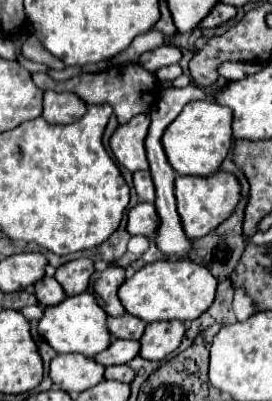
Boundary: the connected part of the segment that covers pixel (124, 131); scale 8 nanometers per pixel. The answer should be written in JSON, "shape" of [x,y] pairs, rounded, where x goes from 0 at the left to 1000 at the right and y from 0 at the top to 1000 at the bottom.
{"shape":[[[518,282],[489,292],[474,307],[438,312],[430,327],[408,337],[401,362],[438,401],[474,426],[533,426],[548,421],[540,387],[533,387],[533,342],[548,327],[548,287]]]}

